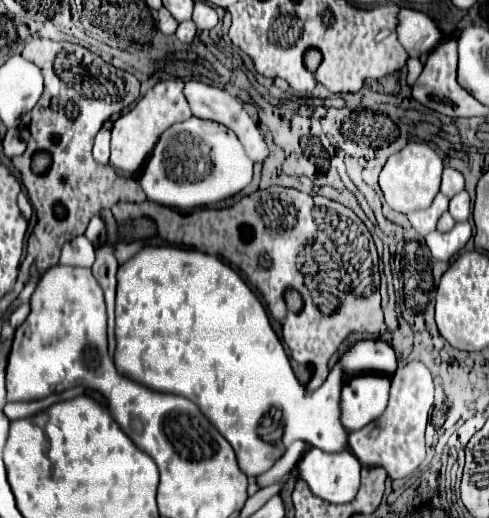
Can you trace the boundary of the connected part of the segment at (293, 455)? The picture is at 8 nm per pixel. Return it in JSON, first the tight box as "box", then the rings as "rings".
{"box":[255,442,305,488],"rings":[[[293,442],[289,448],[287,448],[287,452],[281,456],[281,460],[271,468],[271,470],[267,470],[265,474],[259,474],[259,476],[255,476],[259,482],[259,488],[265,488],[265,486],[269,486],[269,484],[275,484],[275,482],[279,482],[291,468],[293,468],[293,464],[299,460],[299,456],[301,456],[301,452],[305,450],[305,444],[303,442]]]}

